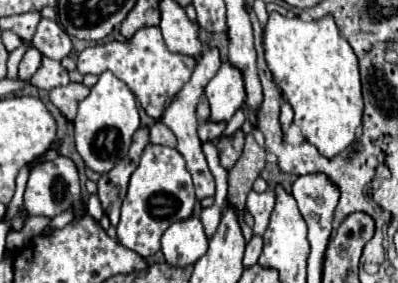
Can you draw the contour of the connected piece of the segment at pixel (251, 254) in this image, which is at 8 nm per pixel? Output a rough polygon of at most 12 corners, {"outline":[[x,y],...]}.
{"outline":[[253,236],[245,248],[243,264],[257,264],[263,238]]}

